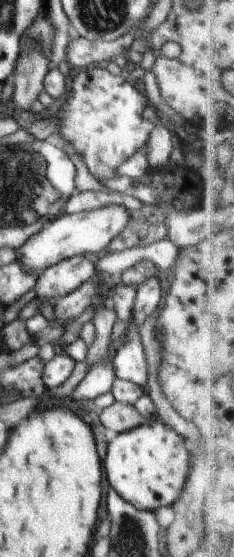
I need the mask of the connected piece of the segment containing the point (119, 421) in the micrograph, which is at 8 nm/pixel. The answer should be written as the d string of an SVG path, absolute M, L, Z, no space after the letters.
M117 400L109 407L99 410L98 416L105 429L119 434L131 431L145 421L135 406Z

